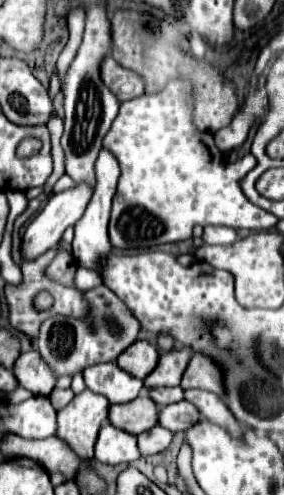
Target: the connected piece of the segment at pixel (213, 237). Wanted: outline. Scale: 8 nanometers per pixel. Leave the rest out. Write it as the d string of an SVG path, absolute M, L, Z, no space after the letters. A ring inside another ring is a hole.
M205 227L203 233L203 241L209 245L233 245L235 241L239 241L239 235L235 229L231 227Z

